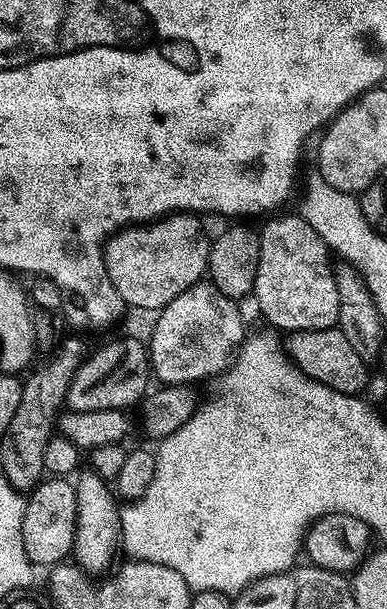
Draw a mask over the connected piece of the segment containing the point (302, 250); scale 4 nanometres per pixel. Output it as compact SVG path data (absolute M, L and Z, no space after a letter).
M299 213L272 216L264 227L259 227L260 251L258 252L258 276L254 299L260 305L264 318L272 326L283 332L294 330L326 330L337 325L340 317L340 297L334 273L334 265L328 257L330 251L326 243L314 232L307 220Z

